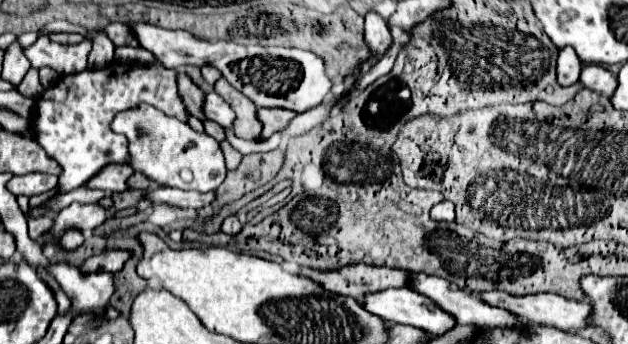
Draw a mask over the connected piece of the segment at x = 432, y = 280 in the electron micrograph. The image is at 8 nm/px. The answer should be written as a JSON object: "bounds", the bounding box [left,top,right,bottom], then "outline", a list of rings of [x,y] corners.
{"bounds":[408,273,520,327],"outline":[[[412,273],[408,277],[408,287],[418,293],[424,293],[424,297],[432,299],[442,311],[452,315],[456,319],[456,323],[460,323],[460,325],[478,325],[478,327],[518,327],[520,325],[512,313],[508,313],[504,309],[490,307],[488,303],[462,291],[460,287],[452,285],[450,281],[444,281],[442,277],[434,277],[434,275],[426,275],[426,273]]]}

